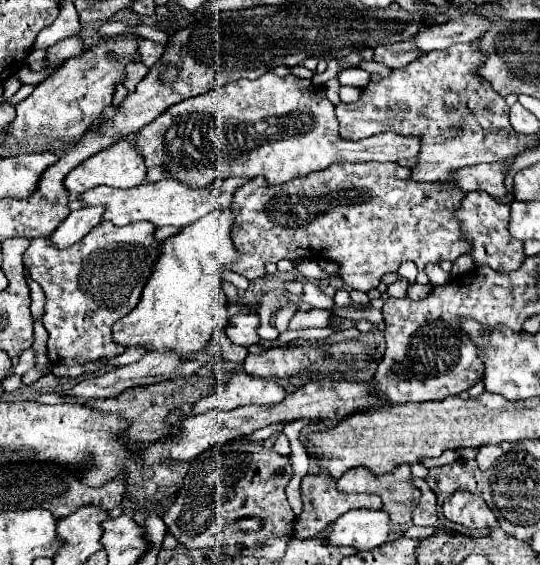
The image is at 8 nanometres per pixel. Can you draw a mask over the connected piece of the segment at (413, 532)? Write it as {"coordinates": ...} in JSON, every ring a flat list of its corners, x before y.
{"coordinates":[[412,525,404,533,404,537,410,537,410,539,422,539,422,537,430,537,430,535,436,535,434,527,416,527,416,525]]}

